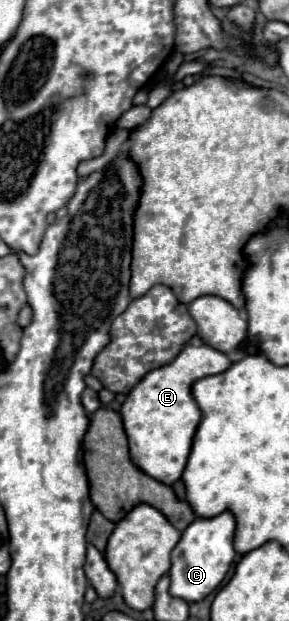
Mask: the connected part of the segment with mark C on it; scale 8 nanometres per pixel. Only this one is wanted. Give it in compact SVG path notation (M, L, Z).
M222 512L210 520L196 518L184 532L176 548L172 550L172 568L170 576L170 594L186 602L198 602L214 592L224 580L228 568L236 556L234 550L234 514Z

